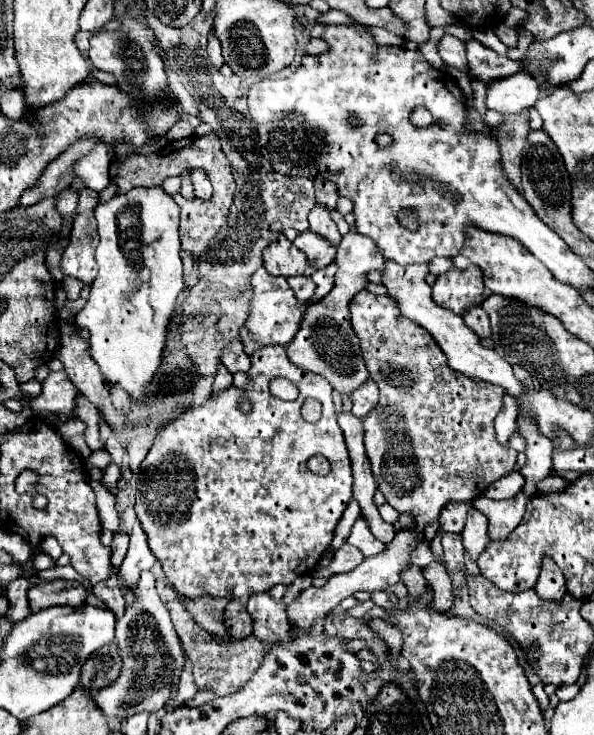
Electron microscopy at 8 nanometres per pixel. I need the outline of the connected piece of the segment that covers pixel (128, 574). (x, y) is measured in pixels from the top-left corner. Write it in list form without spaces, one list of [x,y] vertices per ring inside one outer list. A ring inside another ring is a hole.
[[[135,520],[133,524],[133,532],[131,532],[131,542],[129,542],[129,550],[127,556],[123,560],[123,564],[119,566],[119,576],[121,576],[121,586],[123,588],[133,588],[139,580],[141,570],[149,570],[155,564],[155,554],[149,550],[147,544],[147,536],[141,528],[141,522]]]

